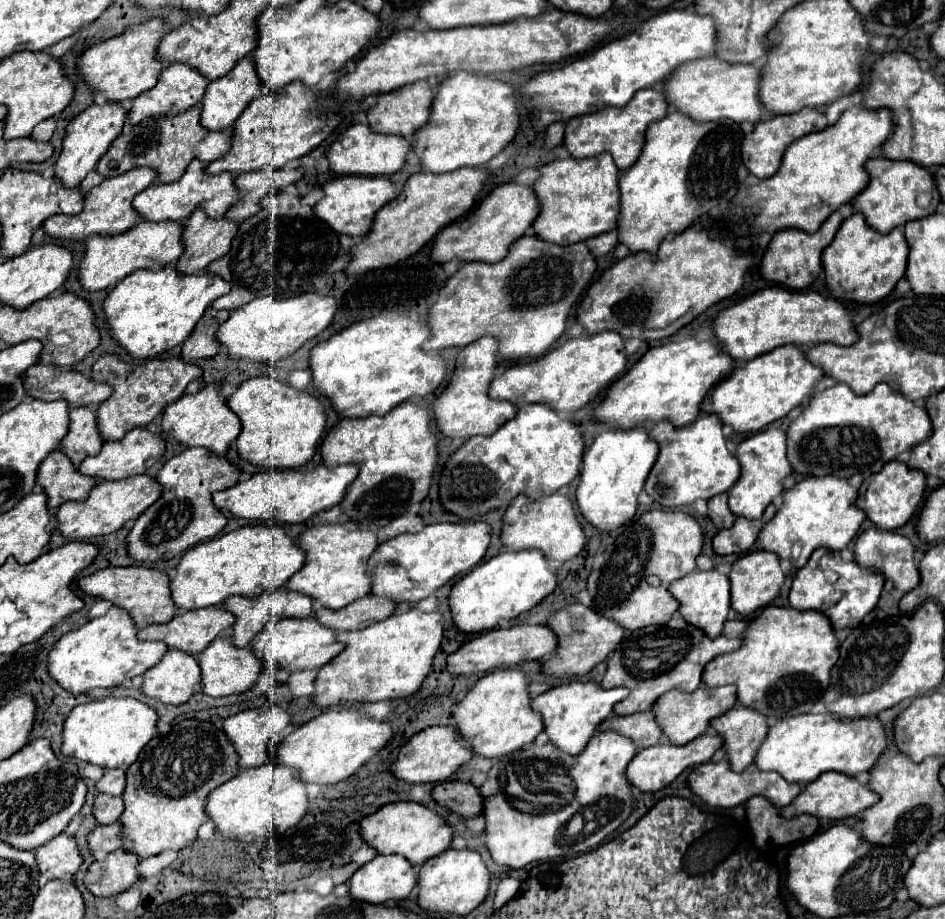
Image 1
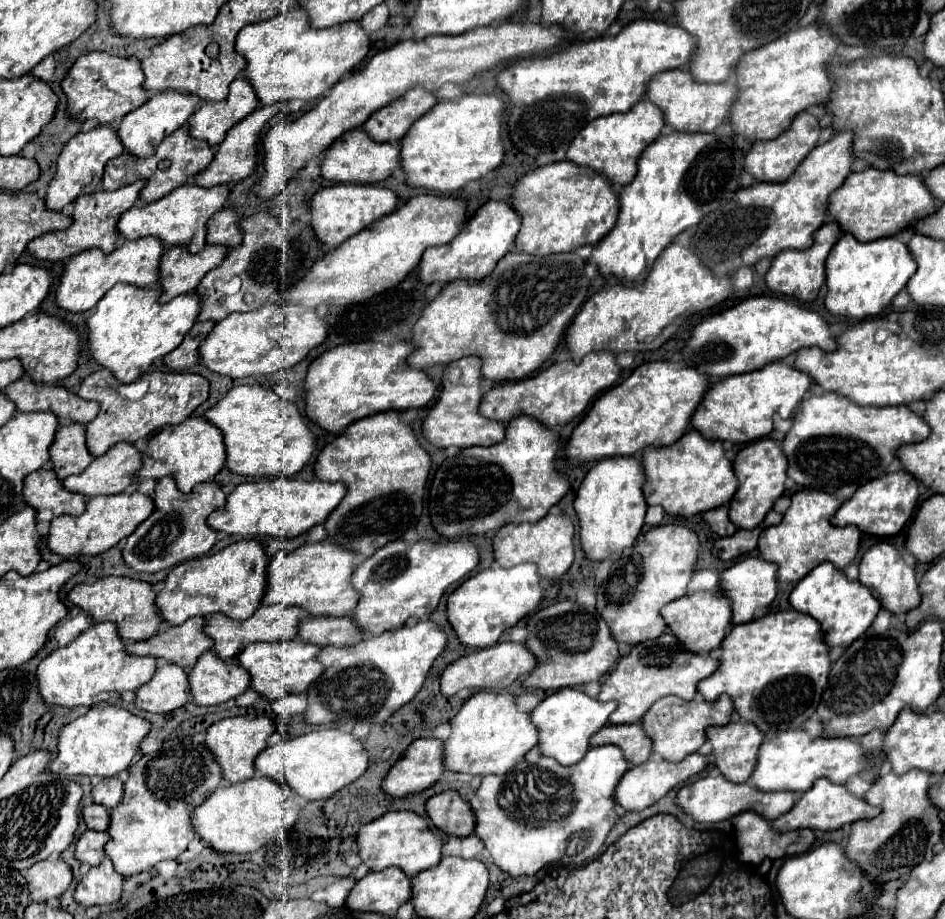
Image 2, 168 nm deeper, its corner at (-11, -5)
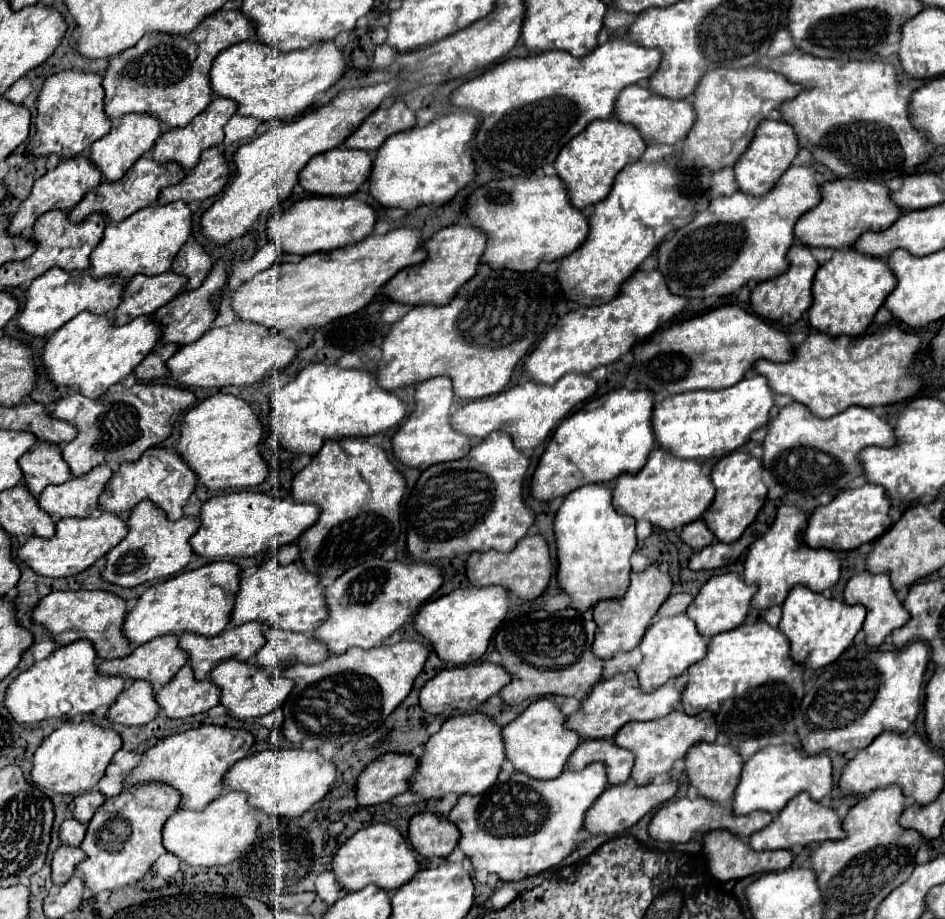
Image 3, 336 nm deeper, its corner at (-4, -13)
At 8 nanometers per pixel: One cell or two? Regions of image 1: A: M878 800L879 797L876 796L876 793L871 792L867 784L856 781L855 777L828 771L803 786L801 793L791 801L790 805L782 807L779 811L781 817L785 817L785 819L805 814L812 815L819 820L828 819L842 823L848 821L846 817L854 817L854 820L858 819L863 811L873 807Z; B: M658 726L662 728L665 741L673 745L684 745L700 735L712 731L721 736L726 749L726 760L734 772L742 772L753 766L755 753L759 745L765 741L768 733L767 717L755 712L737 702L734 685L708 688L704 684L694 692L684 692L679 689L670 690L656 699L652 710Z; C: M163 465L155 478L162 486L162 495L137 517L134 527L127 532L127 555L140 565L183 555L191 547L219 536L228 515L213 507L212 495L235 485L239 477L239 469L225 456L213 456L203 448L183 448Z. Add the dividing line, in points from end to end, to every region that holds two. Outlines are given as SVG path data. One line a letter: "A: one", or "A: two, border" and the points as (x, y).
A: one
B: two, border (737, 703), (716, 716), (709, 723), (708, 727), (710, 730)
C: one

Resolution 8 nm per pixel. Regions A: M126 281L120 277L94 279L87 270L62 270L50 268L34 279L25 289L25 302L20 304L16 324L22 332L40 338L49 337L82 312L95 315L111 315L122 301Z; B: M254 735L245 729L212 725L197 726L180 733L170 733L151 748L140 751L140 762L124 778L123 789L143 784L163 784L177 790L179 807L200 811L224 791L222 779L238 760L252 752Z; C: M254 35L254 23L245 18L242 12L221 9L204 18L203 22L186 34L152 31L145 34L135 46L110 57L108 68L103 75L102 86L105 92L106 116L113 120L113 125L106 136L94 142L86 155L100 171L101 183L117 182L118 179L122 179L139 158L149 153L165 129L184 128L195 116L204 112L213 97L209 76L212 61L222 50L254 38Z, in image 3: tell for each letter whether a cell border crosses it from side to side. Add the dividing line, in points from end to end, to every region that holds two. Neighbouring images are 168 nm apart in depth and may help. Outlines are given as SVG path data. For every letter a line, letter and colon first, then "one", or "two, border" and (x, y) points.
A: one
B: one
C: two, border (113, 121), (126, 113), (151, 113), (164, 129)

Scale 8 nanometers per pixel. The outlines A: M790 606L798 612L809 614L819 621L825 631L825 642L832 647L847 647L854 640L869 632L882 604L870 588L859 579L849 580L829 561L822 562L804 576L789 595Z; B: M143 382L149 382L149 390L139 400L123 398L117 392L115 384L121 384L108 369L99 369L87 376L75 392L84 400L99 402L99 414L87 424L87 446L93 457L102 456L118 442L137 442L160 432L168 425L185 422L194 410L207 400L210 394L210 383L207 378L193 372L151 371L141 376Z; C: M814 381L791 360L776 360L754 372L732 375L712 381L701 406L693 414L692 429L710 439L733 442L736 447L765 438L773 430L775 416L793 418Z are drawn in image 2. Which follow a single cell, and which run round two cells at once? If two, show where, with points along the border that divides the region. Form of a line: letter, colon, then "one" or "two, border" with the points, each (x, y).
A: one
B: one
C: one

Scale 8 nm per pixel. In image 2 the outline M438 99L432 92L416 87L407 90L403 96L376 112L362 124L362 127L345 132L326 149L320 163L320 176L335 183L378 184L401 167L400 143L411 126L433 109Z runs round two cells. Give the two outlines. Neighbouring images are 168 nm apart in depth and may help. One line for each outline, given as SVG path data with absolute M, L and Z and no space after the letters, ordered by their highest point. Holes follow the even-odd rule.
M416 87L376 112L362 124L370 138L377 142L401 143L411 126L433 109L438 99L432 92Z
M362 127L345 132L326 149L320 163L320 176L335 183L378 184L401 167L400 143L377 142L364 132Z

